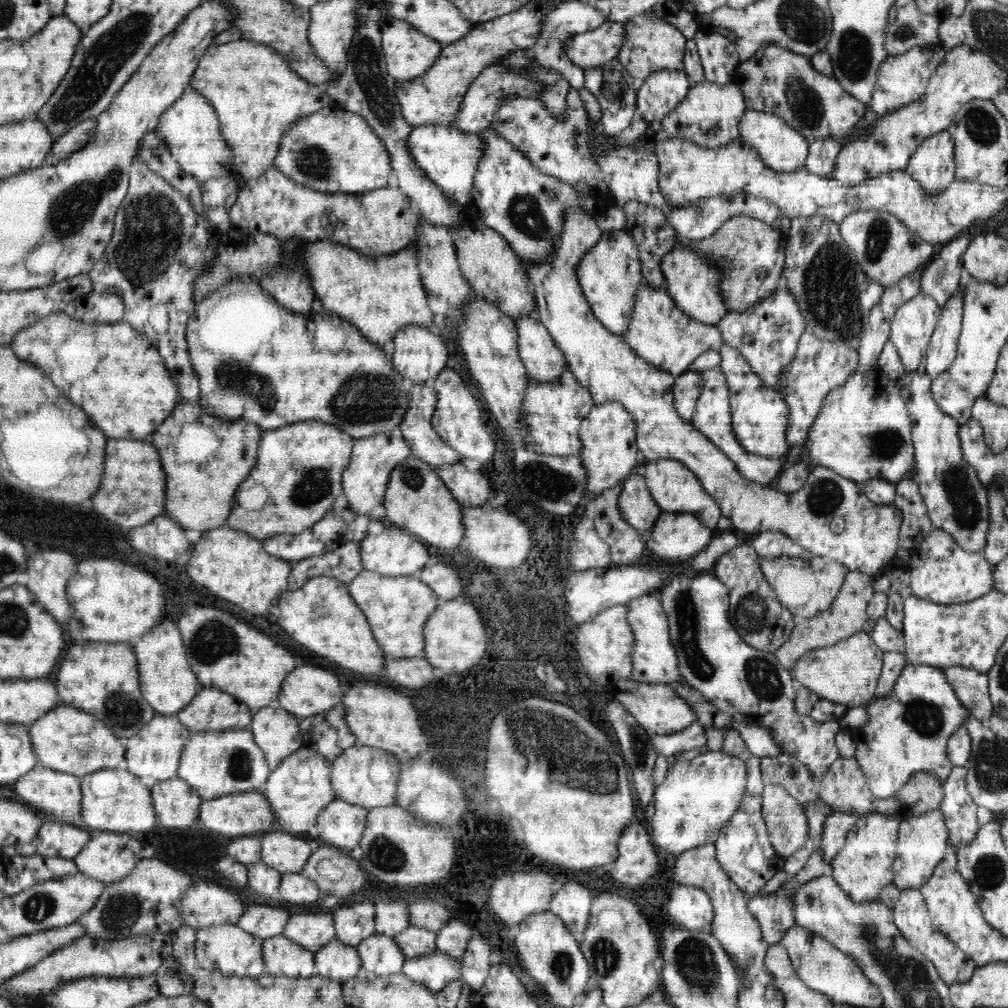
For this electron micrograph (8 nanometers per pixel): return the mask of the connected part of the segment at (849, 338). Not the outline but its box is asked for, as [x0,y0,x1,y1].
[782,216,885,350]

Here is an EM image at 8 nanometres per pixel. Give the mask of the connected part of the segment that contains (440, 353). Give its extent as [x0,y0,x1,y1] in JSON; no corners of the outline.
[392,325,451,383]

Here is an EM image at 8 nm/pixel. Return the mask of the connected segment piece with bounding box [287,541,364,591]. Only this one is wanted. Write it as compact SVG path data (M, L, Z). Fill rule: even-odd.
M348 541L332 552L293 564L288 575L287 591L300 590L307 580L319 576L332 577L348 584L363 570L359 543Z

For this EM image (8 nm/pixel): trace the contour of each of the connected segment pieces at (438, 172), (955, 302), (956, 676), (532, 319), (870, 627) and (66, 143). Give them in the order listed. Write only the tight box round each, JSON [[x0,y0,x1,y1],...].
[[407,125,483,199],[924,284,965,381],[944,667,993,724],[515,315,569,384],[862,616,905,652],[43,118,96,165]]

